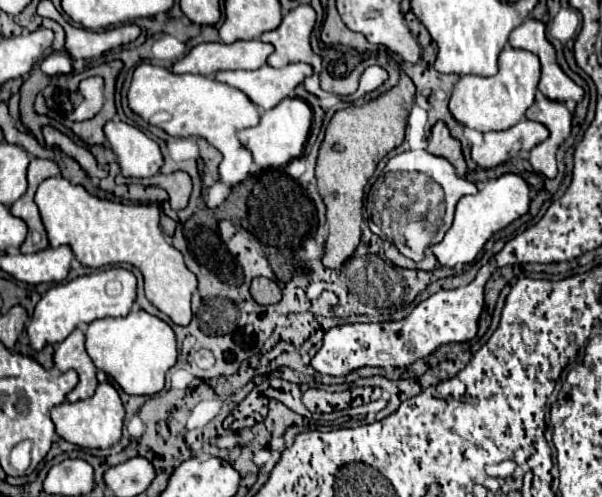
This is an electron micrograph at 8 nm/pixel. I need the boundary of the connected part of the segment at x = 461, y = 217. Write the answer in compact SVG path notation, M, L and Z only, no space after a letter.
M513 173L487 181L485 187L475 195L461 197L455 209L453 225L445 233L443 241L431 247L437 261L447 267L455 267L457 263L471 263L495 231L511 225L515 219L519 219L521 215L529 211L527 209L529 201L531 201L529 185L519 175L513 175Z

